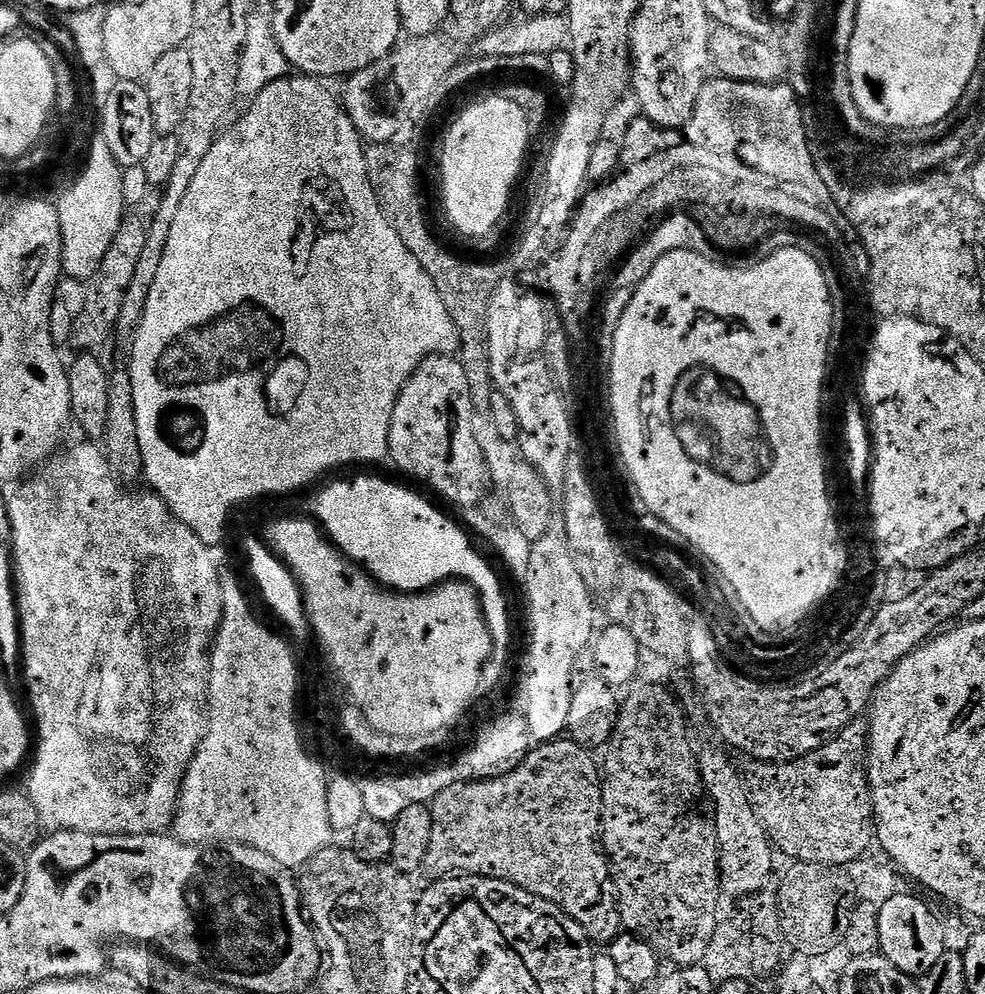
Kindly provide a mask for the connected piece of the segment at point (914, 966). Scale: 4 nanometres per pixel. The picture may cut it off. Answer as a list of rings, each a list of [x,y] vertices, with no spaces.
[[[897,892],[891,904],[878,911],[879,949],[892,965],[913,978],[922,978],[934,968],[948,950],[946,930],[929,906],[916,896]]]

